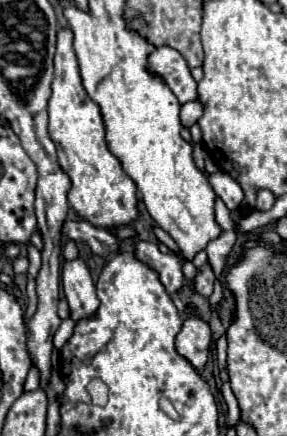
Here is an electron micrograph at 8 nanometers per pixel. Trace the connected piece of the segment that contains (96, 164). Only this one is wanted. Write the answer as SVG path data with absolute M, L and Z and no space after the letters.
M59 28L55 52L55 78L49 100L49 136L57 148L57 160L71 178L69 204L73 210L99 228L129 224L137 216L137 186L121 168L121 162L105 144L105 126L99 106L87 96L79 76L79 64L73 50L73 32Z

